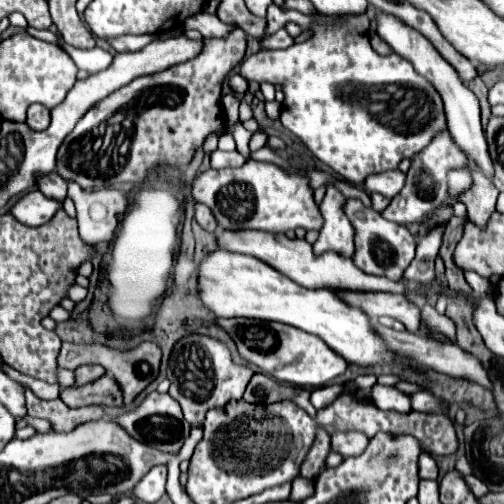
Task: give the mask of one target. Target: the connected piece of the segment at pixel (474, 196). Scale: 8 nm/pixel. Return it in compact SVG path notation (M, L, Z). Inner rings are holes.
M474 172L472 182L474 182L472 188L466 190L464 194L464 204L468 208L468 220L472 220L478 226L484 226L490 214L496 210L498 190L492 184L492 180L484 176L484 172Z

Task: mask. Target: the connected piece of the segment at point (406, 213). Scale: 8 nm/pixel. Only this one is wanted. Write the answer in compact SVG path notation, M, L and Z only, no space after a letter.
M440 132L440 136L432 138L432 144L428 148L420 150L416 156L412 156L410 170L406 172L406 184L404 188L390 200L390 206L382 212L386 220L392 220L396 224L412 224L422 222L430 212L434 212L440 204L446 200L446 172L456 166L464 166L468 160L460 148L456 148L456 142L452 140L450 132Z

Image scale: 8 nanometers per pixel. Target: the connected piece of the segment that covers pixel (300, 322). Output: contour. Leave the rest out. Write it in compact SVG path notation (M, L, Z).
M222 248L208 252L198 268L198 288L202 304L208 306L208 310L212 310L216 316L244 316L290 324L302 332L318 336L344 360L362 366L392 362L396 358L396 354L390 352L384 340L372 330L372 324L364 312L344 304L334 292L328 292L326 288L304 288L252 256L228 252Z

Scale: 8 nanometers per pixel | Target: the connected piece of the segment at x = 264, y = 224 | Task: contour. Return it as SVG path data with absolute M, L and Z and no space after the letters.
M246 160L240 168L210 168L196 176L190 194L196 202L210 206L222 230L266 230L284 234L296 228L320 230L324 224L308 178L290 174L272 162Z

